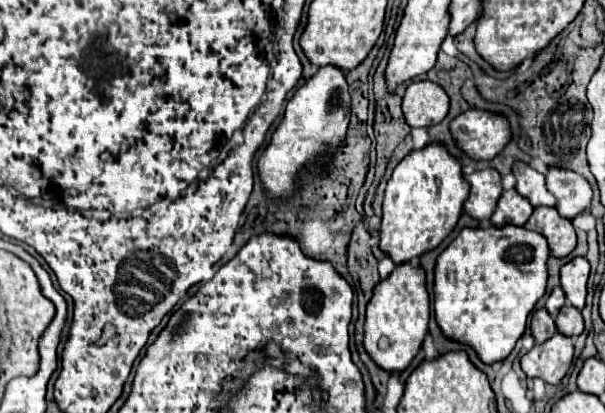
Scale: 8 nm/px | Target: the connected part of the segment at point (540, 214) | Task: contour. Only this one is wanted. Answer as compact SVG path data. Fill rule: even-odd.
M550 206L534 208L532 218L524 224L524 228L546 236L552 256L566 256L576 246L576 232L572 220L562 218L556 208Z

